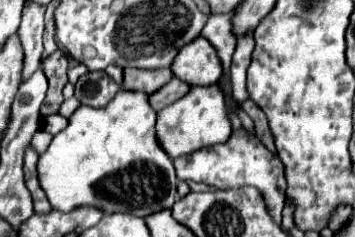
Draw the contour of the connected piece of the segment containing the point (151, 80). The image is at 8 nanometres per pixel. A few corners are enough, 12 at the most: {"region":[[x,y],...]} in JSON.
{"region":[[124,69],[124,91],[152,93],[172,79],[170,69]]}

